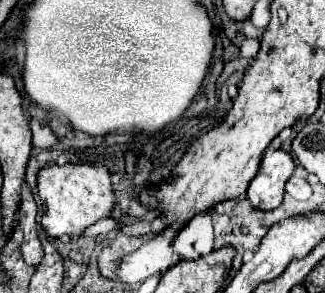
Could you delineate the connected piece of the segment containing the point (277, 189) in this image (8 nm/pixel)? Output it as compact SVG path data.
M267 150L257 176L249 182L247 188L247 200L253 204L253 208L265 212L279 208L283 202L285 184L291 178L293 170L295 162L291 154L283 150Z

